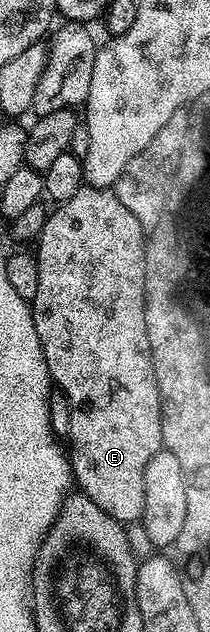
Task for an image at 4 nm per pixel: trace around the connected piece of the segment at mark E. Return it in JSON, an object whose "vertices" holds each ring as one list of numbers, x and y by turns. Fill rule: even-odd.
{"vertices":[[83,186,79,190,79,194,75,194,75,198,67,198,60,201,56,205,57,208,48,213,45,217,45,225,41,231,41,235,35,241,35,255,37,257,37,265,39,266,39,290,35,290,35,298,31,301,33,309,33,321,35,322,35,330,39,334,39,342,43,346,43,354,47,358,47,370,49,371,49,379,54,385,61,387,61,392,65,395,65,400,69,403,69,444,67,440,67,455,71,461,71,476,79,487,80,495,86,496,99,508,103,510,112,520,118,522,126,522,125,520,140,521,141,514,145,509,145,468,151,462,151,458,157,452,162,451,161,442,161,395,157,389,155,382,155,374,153,373,153,363,151,362,151,354,149,353,149,343,147,342,147,330,145,329,145,242,147,239,146,229,142,228,139,218,135,218,135,214,131,214,131,210,127,210,127,206,123,206,123,202,119,202,116,191,113,188,91,188]]}

